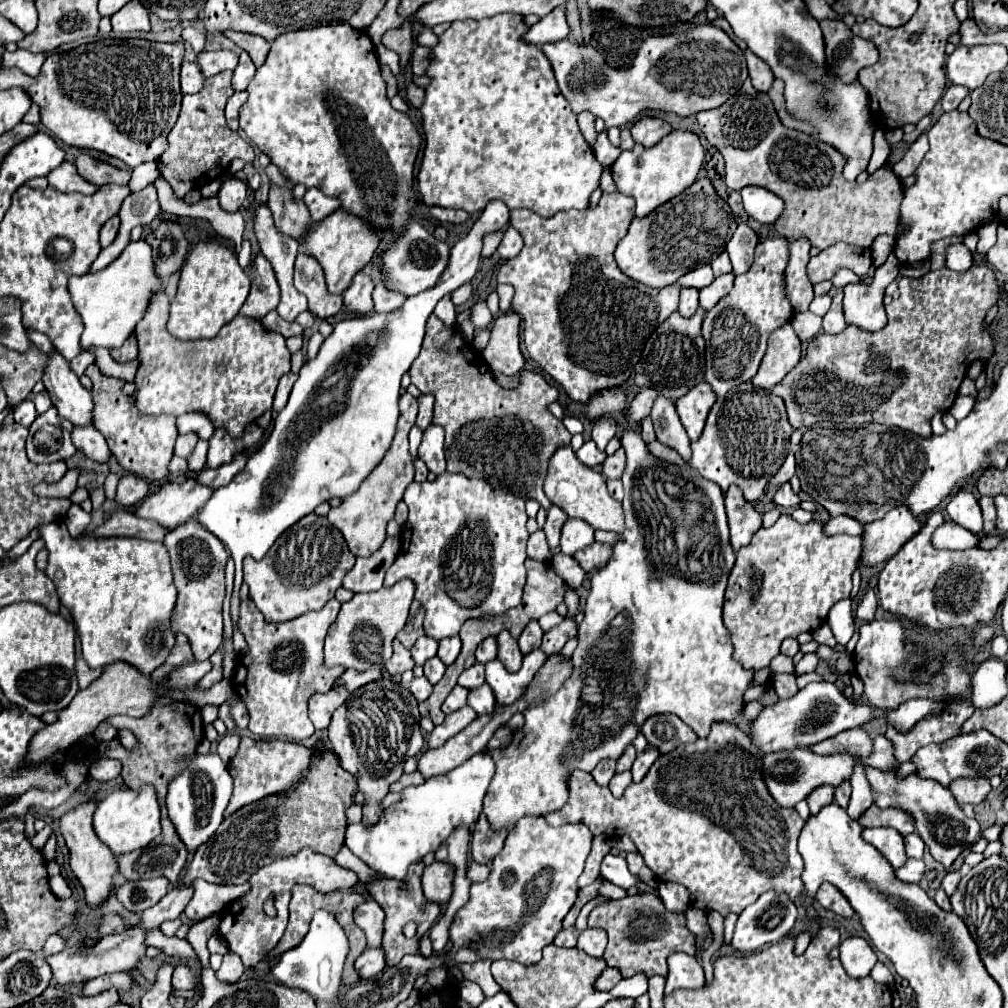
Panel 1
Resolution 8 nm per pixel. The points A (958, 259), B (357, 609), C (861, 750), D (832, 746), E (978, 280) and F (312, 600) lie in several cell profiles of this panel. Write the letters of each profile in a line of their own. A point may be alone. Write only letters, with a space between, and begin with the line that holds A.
A
B
C D
E
F

